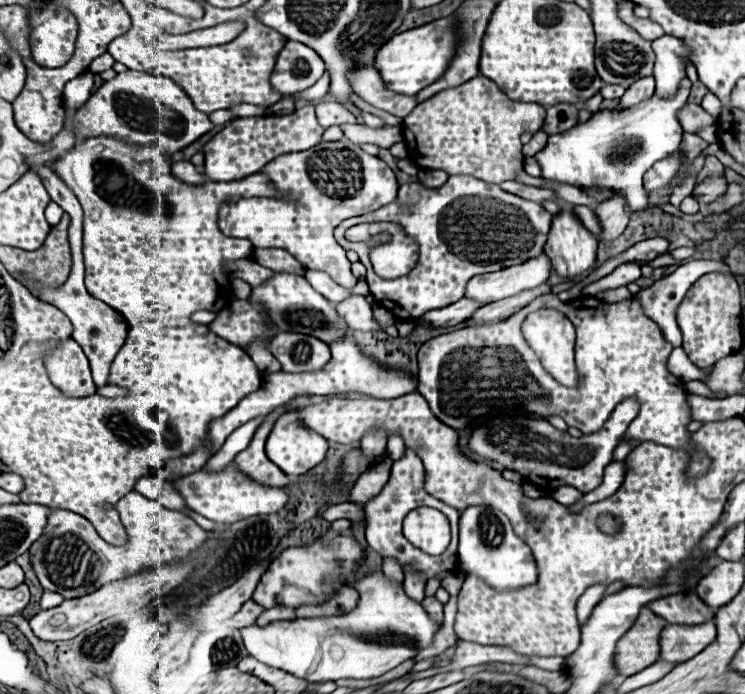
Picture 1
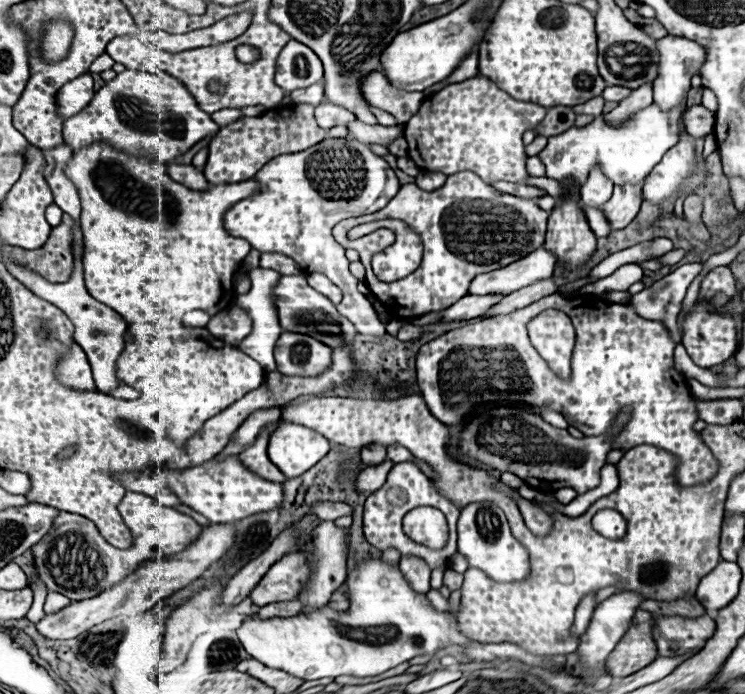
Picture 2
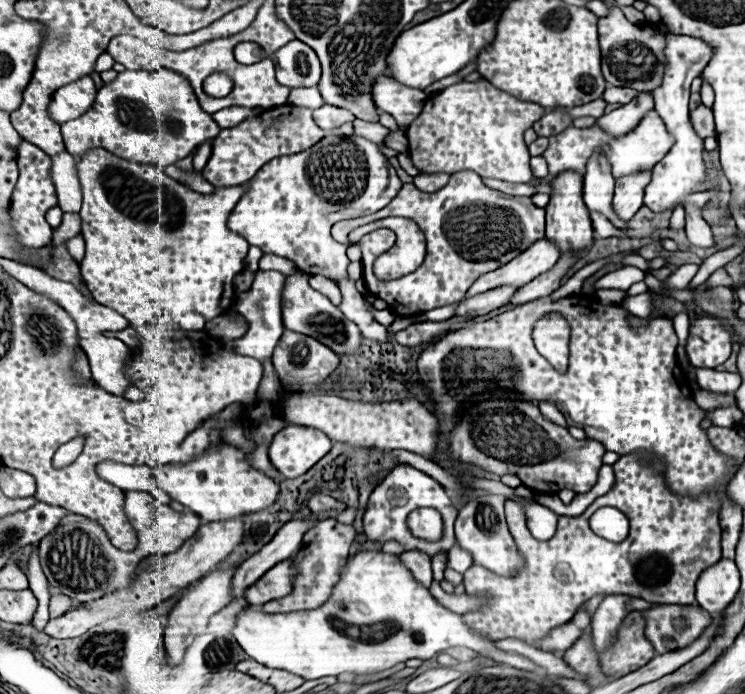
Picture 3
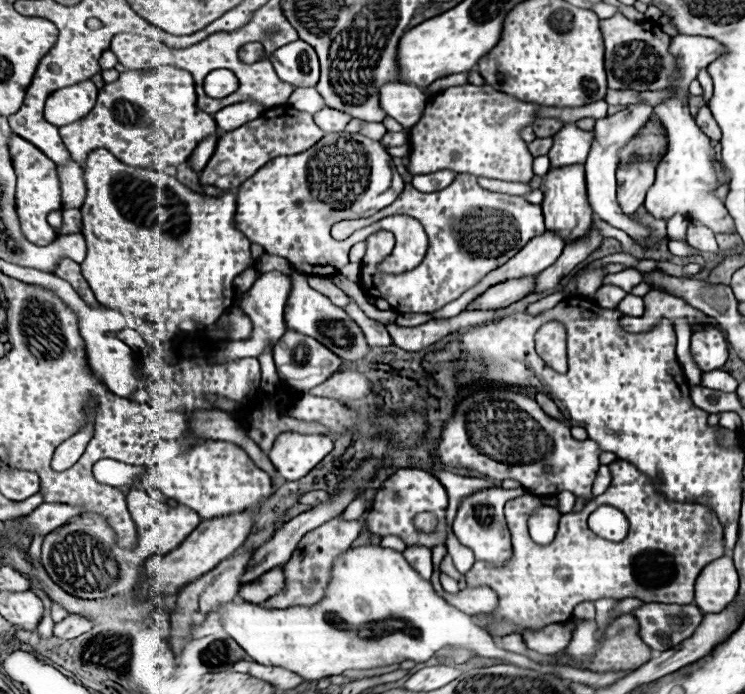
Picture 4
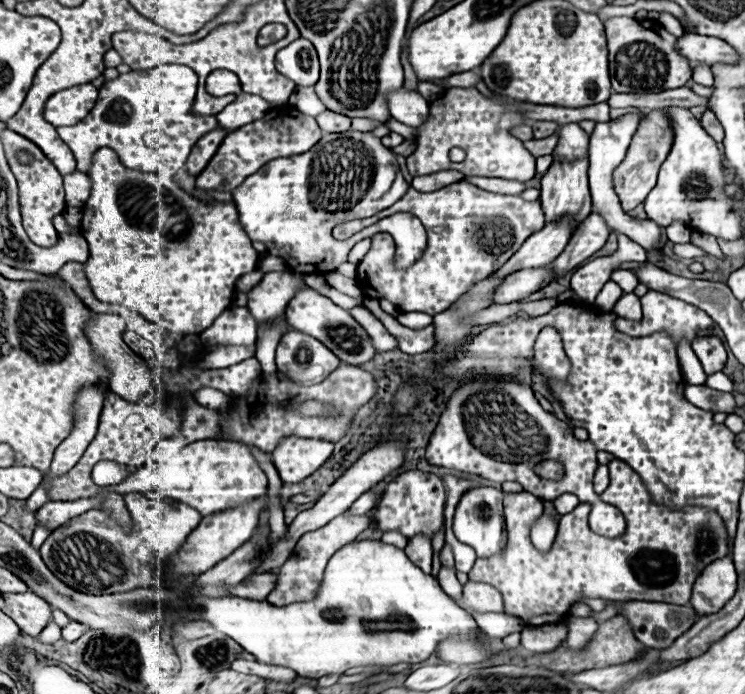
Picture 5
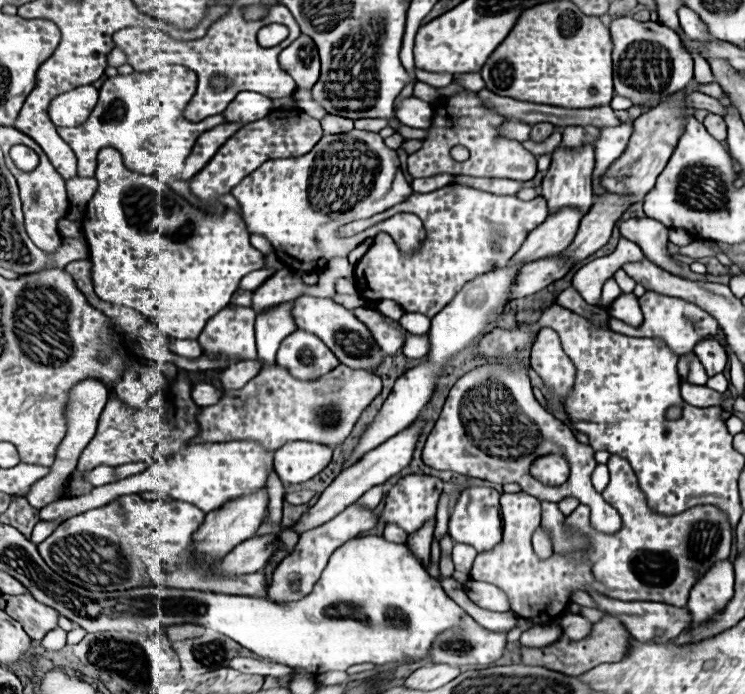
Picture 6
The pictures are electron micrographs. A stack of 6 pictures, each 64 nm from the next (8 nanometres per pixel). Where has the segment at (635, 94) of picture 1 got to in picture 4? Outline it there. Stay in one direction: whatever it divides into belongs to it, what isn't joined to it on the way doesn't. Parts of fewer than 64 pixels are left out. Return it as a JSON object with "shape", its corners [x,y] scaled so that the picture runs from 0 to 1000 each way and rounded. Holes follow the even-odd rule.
{"shape":[[[848,150],[843,153],[840,159],[832,159],[821,167],[813,167],[811,173],[800,173],[800,202],[792,213],[792,222],[789,222],[789,231],[787,231],[787,271],[789,271],[789,291],[792,291],[792,300],[800,311],[805,311],[808,317],[813,317],[819,326],[824,329],[832,329],[838,331],[846,343],[851,343],[854,349],[862,349],[864,343],[872,340],[872,331],[867,326],[859,326],[854,323],[848,314],[838,311],[832,305],[832,297],[827,294],[827,256],[824,256],[824,248],[827,248],[827,239],[830,239],[830,216],[848,199],[854,196],[854,190],[864,182],[864,176],[870,173],[870,167],[875,167],[875,153],[870,150]]]}

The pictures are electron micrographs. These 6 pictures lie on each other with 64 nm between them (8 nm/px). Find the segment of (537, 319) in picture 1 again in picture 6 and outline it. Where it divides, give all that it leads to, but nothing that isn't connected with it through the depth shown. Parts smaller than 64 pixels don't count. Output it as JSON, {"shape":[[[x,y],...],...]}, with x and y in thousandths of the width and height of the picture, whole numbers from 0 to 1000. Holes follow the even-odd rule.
{"shape":[[[728,473],[719,484],[714,499],[714,533],[719,533],[738,559],[741,573],[736,576],[736,588],[754,585],[765,559],[770,556],[773,530],[757,510],[752,487],[741,473]]]}

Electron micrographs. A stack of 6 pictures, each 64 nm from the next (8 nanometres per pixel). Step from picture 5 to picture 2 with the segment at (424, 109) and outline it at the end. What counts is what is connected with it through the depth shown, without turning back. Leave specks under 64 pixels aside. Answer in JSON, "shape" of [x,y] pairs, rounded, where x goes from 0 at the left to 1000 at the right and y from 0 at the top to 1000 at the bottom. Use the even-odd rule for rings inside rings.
{"shape":[[[497,104],[486,115],[483,130],[497,153],[523,161],[529,170],[534,170],[534,179],[545,179],[548,170],[553,170],[561,161],[569,144],[566,133],[537,133],[526,127],[526,121],[513,104]]]}

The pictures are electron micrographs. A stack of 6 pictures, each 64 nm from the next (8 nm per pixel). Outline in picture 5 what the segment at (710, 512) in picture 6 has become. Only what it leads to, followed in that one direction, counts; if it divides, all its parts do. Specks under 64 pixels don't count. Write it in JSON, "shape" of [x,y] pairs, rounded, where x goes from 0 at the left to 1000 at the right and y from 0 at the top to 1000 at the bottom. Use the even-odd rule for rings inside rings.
{"shape":[[[824,660],[819,669],[819,697],[805,712],[805,720],[827,729],[840,746],[840,767],[832,775],[811,775],[789,761],[792,726],[773,729],[765,741],[754,744],[744,787],[736,795],[722,795],[711,777],[711,759],[729,739],[729,722],[709,709],[682,712],[677,718],[677,749],[682,764],[682,784],[671,801],[642,804],[636,818],[628,824],[631,839],[652,839],[663,844],[677,862],[677,885],[698,890],[706,902],[728,902],[738,896],[760,893],[765,873],[781,862],[811,862],[811,865],[864,865],[864,867],[894,867],[918,873],[926,867],[929,841],[940,824],[964,804],[977,798],[977,767],[969,746],[945,729],[918,729],[913,735],[891,732],[878,726],[862,689],[840,669]]]}

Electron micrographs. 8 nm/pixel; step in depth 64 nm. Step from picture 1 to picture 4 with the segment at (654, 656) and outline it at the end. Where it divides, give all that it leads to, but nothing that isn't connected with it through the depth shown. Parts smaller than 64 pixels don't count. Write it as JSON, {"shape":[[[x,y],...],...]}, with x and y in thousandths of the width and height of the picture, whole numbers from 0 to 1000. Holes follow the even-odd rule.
{"shape":[[[838,885],[813,905],[808,928],[792,957],[779,957],[800,968],[846,968],[875,948],[875,937],[859,919],[859,899],[854,888]]]}

